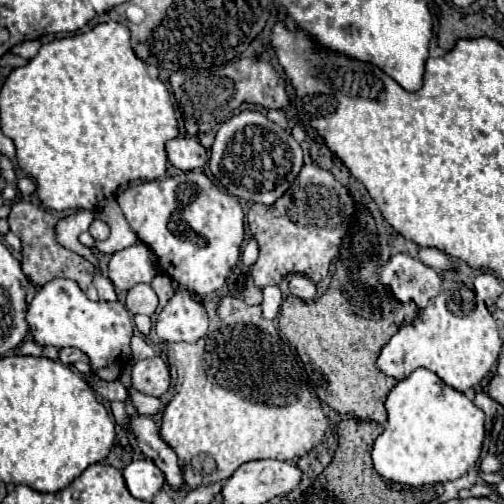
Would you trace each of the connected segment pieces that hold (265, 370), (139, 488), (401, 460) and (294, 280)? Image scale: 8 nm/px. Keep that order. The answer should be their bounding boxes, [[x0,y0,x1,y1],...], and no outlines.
[[160,297,328,489],[122,459,164,501],[372,369,484,487],[288,275,316,301]]

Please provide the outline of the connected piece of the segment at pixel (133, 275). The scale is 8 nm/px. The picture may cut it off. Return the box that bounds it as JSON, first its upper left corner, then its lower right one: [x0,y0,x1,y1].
[108,245,154,291]

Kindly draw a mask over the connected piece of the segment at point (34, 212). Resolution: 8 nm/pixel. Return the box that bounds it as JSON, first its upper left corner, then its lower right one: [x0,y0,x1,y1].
[8,201,98,301]

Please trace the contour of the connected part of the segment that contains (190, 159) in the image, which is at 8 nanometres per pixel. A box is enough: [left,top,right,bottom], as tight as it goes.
[166,137,208,171]

